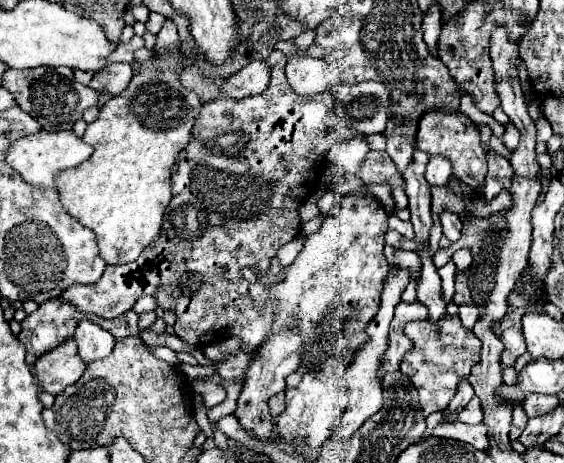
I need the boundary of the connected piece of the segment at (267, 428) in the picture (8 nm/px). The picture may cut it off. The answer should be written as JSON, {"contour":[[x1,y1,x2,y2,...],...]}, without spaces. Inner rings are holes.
{"contour":[[284,328,280,334,272,336,272,340,264,344,258,358,248,366,246,384,240,392,234,416,238,418,240,426,258,440,268,440,272,436,274,422,268,410,268,398,286,390,286,376,300,366,300,348,302,348,302,338,296,334,296,328]]}

